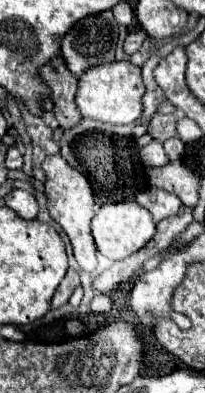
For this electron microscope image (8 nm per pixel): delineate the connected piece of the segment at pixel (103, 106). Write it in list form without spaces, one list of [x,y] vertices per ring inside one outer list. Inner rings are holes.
[[[113,62],[93,66],[79,78],[77,106],[83,118],[109,122],[109,124],[135,124],[143,114],[143,94],[145,84],[141,80],[141,68],[131,62]]]

